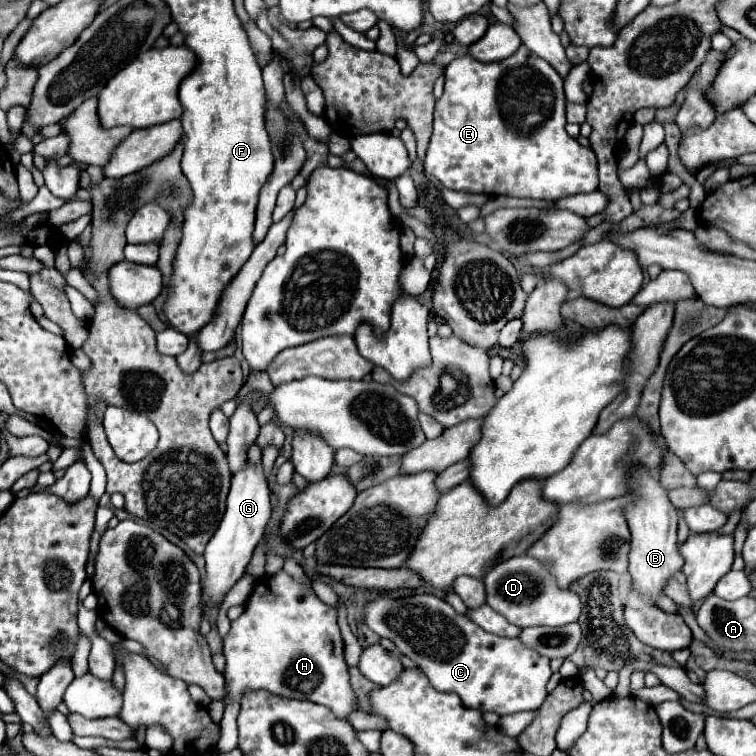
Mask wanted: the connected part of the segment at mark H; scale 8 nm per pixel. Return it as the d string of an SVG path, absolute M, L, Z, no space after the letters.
M283 569L273 577L255 581L243 615L231 623L231 631L223 641L225 713L221 739L217 743L219 753L229 753L237 747L237 709L241 697L249 691L265 689L281 697L321 703L341 719L357 711L357 695L349 685L349 667L343 659L343 639L337 627L335 607L325 605L313 591L293 581Z

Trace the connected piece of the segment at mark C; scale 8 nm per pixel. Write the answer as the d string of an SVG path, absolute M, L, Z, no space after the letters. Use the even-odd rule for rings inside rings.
M419 593L397 599L381 597L369 603L365 613L365 623L379 637L391 639L403 655L411 657L437 691L457 693L465 707L473 707L479 711L493 711L497 715L509 715L517 711L535 711L545 701L547 695L545 685L551 677L549 657L543 657L535 649L529 649L521 639L505 639L495 633L487 633L485 629L475 625L469 617L455 613L455 609L447 601L431 593Z

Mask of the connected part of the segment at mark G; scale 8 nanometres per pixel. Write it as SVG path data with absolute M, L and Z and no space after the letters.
M247 461L245 469L241 469L241 473L235 473L231 479L231 491L227 497L225 515L221 519L219 529L205 547L205 563L207 563L207 579L203 585L205 599L213 597L215 601L223 601L225 593L243 577L269 517L271 517L271 499L269 499L267 479L263 473L263 463Z

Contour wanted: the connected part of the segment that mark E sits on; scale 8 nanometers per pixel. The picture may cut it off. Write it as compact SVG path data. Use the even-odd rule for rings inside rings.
M517 49L511 57L505 61L495 63L481 63L471 59L469 55L453 59L445 67L445 91L441 99L435 103L435 125L433 135L425 153L425 173L433 175L443 187L453 191L465 191L465 193L485 193L485 195L507 195L507 197L531 197L531 199L561 199L575 193L589 193L595 191L599 185L597 179L597 159L595 153L587 147L581 147L577 139L569 137L565 131L565 95L563 95L563 79L559 73L541 57L531 53L529 49Z

